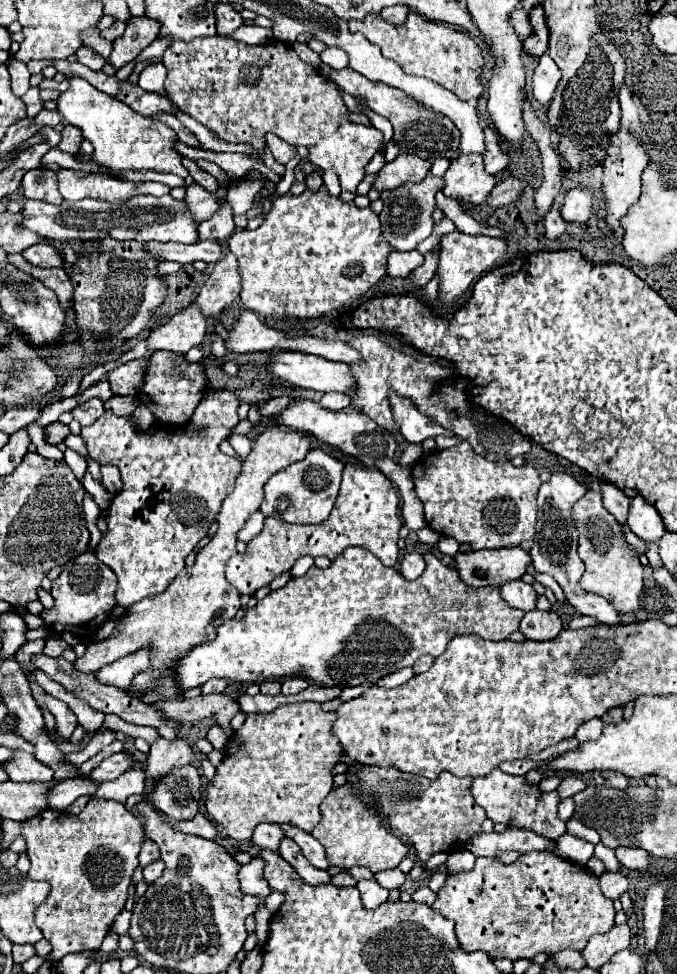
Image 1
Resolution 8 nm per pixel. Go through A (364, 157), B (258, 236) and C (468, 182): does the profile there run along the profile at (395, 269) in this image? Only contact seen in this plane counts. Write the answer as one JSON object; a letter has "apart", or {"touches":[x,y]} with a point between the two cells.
{"A":"apart","B":{"touches":[387,262]},"C":"apart"}

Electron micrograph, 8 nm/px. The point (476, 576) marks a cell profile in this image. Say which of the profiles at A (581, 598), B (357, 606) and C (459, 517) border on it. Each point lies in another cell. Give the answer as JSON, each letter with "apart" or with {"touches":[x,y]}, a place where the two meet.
{"A":{"touches":[530,554]},"B":{"touches":[472,585]},"C":{"touches":[497,549]}}

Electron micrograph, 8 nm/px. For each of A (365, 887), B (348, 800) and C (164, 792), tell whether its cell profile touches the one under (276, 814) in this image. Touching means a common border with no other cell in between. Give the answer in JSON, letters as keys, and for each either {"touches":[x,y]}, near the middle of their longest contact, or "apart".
{"A":"apart","B":{"touches":[319,811]},"C":{"touches":[202,792]}}

